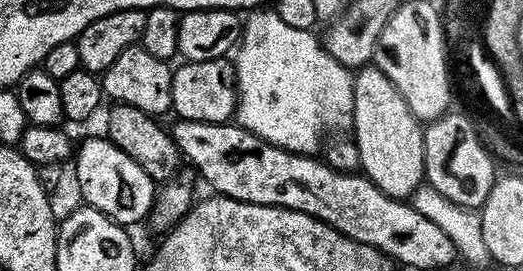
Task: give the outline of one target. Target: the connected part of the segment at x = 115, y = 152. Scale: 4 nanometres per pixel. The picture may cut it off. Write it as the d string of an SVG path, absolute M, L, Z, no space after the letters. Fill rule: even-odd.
M102 135L99 136L85 141L80 148L78 145L73 156L75 180L79 183L80 194L83 195L82 203L88 208L101 210L110 220L115 220L124 226L132 226L131 224L137 223L138 220L146 221L150 217L151 207L155 205L156 181L151 180L149 174L145 174L145 170L141 170L141 166L137 166L137 162L133 162L133 158L129 158L129 154L125 154L125 150L121 150L112 140L106 139Z

